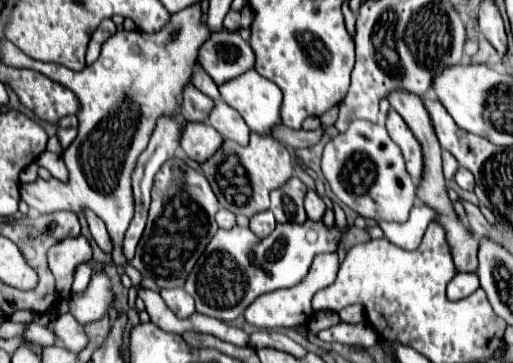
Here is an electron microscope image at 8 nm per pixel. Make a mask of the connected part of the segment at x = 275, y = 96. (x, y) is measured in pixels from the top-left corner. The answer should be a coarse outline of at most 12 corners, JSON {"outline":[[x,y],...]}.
{"outline":[[254,69],[220,95],[254,133],[282,125],[282,91]]}

